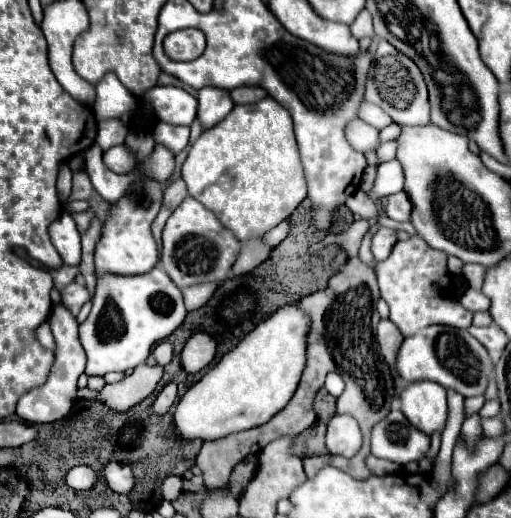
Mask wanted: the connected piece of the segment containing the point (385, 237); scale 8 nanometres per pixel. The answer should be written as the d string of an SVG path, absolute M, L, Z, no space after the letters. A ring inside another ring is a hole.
M380 227L380 229L374 233L372 243L370 243L370 251L372 251L374 259L376 259L376 261L384 261L384 259L388 257L388 253L390 253L394 241L396 241L394 231L388 229L388 227Z

